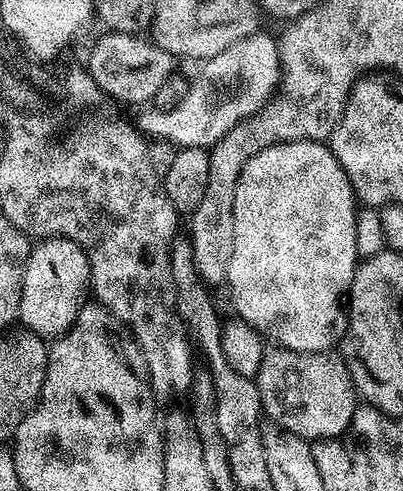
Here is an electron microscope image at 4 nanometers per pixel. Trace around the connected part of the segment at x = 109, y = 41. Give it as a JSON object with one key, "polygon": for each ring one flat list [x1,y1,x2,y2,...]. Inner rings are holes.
{"polygon":[[103,33,103,38,94,42,90,50,88,69,92,80,115,103,146,102,156,96,156,92,175,73,175,59,164,48,137,34]]}

